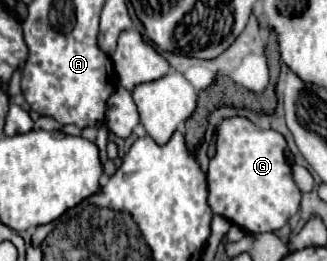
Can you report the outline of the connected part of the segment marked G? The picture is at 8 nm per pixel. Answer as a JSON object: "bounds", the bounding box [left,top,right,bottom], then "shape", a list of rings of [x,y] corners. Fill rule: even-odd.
{"bounds":[209,117,301,235],"shape":[[[229,117],[217,131],[217,153],[209,163],[209,205],[215,215],[223,215],[257,235],[281,229],[299,209],[301,191],[291,177],[285,159],[287,141],[273,129],[257,129],[245,117]]]}

